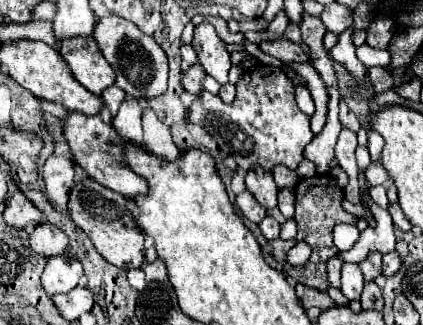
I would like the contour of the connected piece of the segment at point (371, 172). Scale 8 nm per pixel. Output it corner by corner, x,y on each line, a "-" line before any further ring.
374,162
374,164
370,164
368,170
366,170
366,178
370,180
372,186
376,186
376,184
386,184
390,176
388,176
386,168
382,166
382,162

